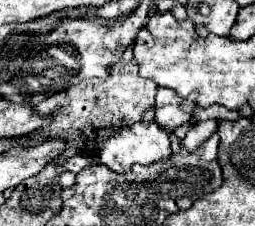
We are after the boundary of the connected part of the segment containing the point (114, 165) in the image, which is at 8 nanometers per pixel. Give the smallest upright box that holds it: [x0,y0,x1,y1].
[97,122,171,172]

